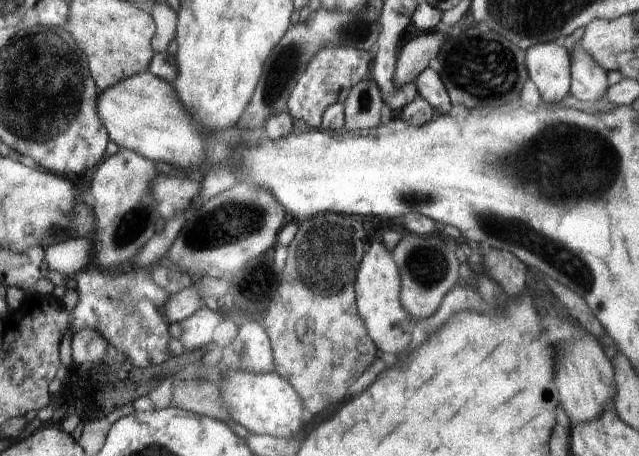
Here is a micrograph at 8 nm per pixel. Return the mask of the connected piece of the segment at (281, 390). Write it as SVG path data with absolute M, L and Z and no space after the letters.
M276 371L270 374L236 372L224 381L222 391L232 420L246 427L250 434L276 436L291 440L308 422L305 401L288 380Z

